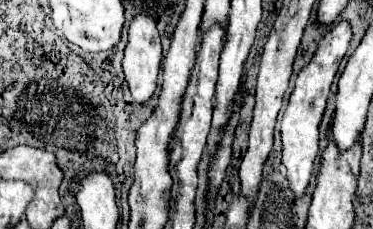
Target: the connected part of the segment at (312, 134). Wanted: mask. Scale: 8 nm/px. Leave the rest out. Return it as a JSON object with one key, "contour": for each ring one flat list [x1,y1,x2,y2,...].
{"contour":[[340,19,320,41,318,47,312,55,312,59,302,67,302,71,298,73,294,91,288,99,288,107,284,111,282,117,282,165,286,167,286,179,290,181,290,187,296,195,304,195,310,175,312,175,312,167,314,161,318,157,318,125,326,107,326,99,330,93,330,85,332,79,340,67,342,57,346,55,348,47,352,41,352,29,350,23,346,19]]}

